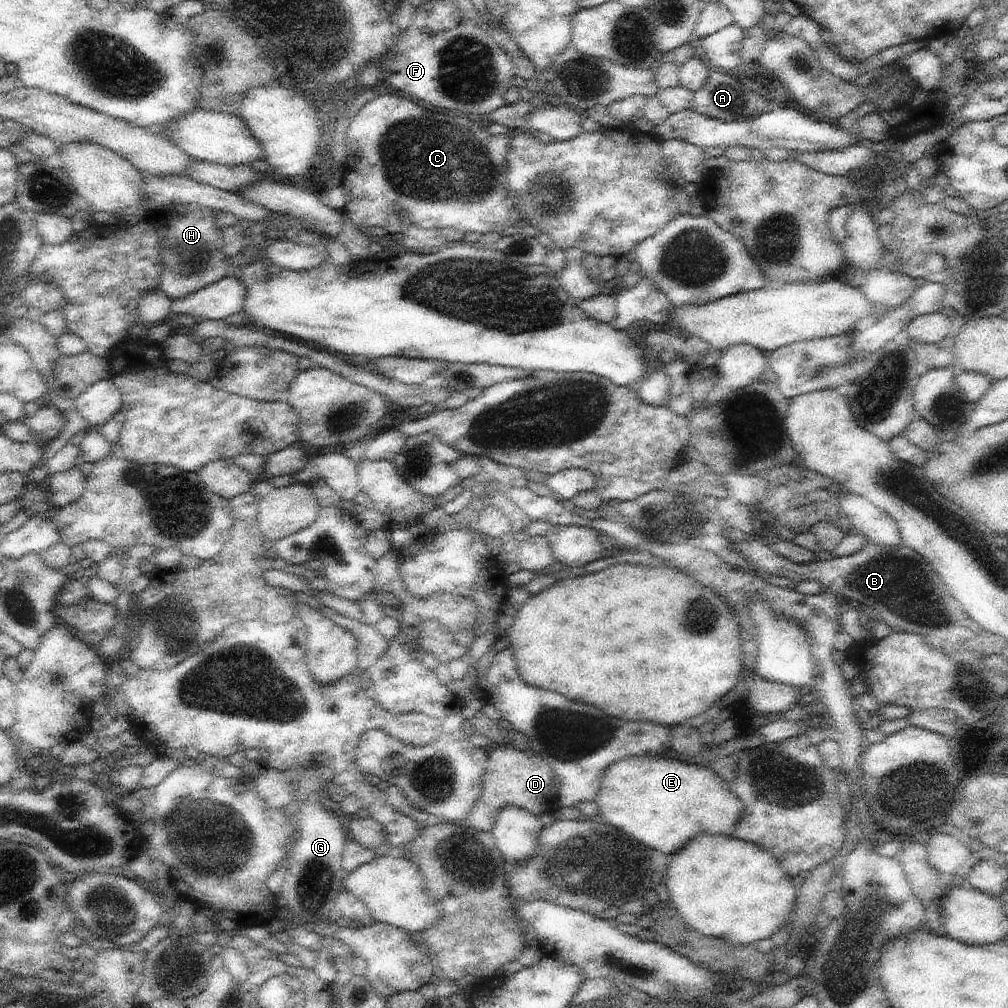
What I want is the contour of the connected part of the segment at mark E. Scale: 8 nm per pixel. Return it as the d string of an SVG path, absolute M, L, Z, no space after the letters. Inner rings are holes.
M645 756L624 758L610 766L604 774L602 786L598 790L595 803L600 808L598 819L626 832L638 842L650 846L652 850L664 855L674 856L700 834L722 834L734 837L734 828L742 820L744 804L730 786L709 767L686 764L664 756Z

